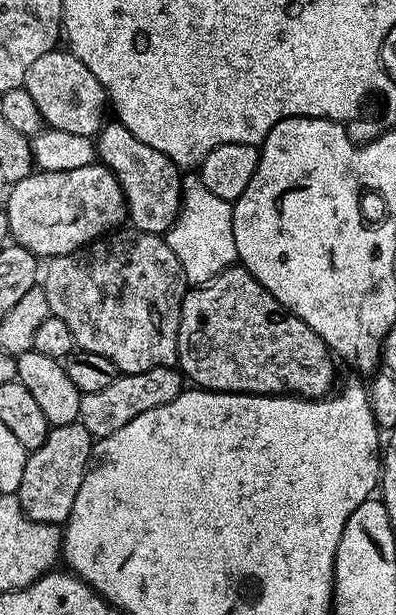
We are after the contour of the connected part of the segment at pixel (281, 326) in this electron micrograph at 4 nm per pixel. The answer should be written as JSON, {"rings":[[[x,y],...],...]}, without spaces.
{"rings":[[[241,266],[226,268],[220,275],[212,278],[206,284],[191,287],[182,299],[177,367],[191,385],[209,388],[211,392],[243,392],[249,396],[301,396],[304,400],[317,400],[323,396],[331,395],[332,389],[335,387],[334,364],[336,365],[336,360],[330,347],[319,338],[316,330],[309,328],[299,316],[286,309],[267,288],[260,286],[258,279],[247,268]]]}

